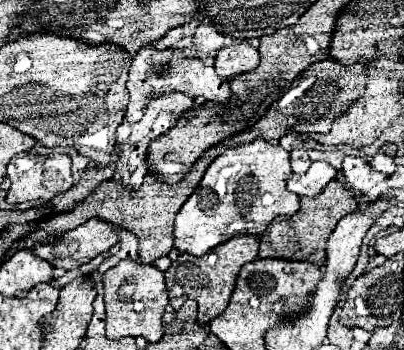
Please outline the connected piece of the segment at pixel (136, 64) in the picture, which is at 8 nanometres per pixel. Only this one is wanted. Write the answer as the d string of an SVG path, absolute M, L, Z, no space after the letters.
M155 44L143 46L131 62L131 70L127 76L127 90L129 90L129 104L125 118L129 122L137 122L143 118L145 108L153 96L169 94L169 92L183 92L185 96L193 98L195 106L201 106L203 102L225 102L229 100L229 82L221 80L215 72L215 68L207 68L199 58L187 58L181 50L157 50Z

